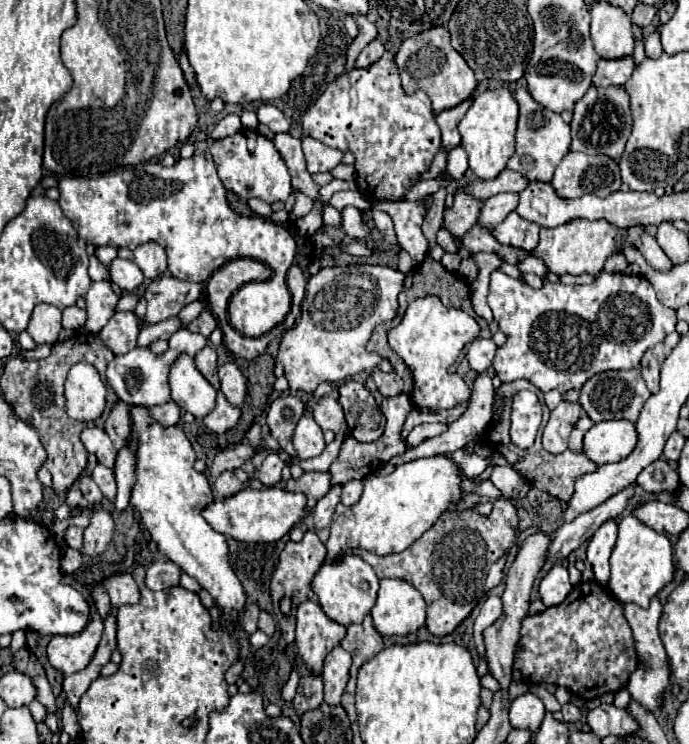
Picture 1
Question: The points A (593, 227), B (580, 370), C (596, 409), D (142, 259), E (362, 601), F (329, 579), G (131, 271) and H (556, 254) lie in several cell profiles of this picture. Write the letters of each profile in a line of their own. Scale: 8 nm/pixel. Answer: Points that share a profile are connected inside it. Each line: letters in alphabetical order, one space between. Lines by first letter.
A H
B
C
D
E F
G

